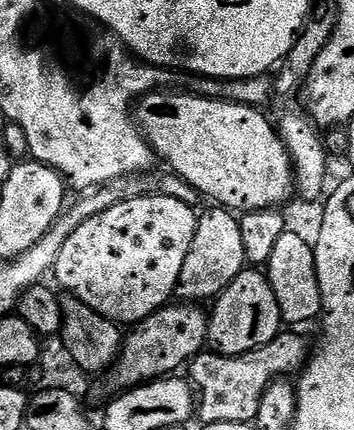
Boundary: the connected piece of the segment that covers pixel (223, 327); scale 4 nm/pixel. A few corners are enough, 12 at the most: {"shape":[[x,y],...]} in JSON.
{"shape":[[248,267],[215,298],[208,345],[223,357],[282,332],[278,299]]}

